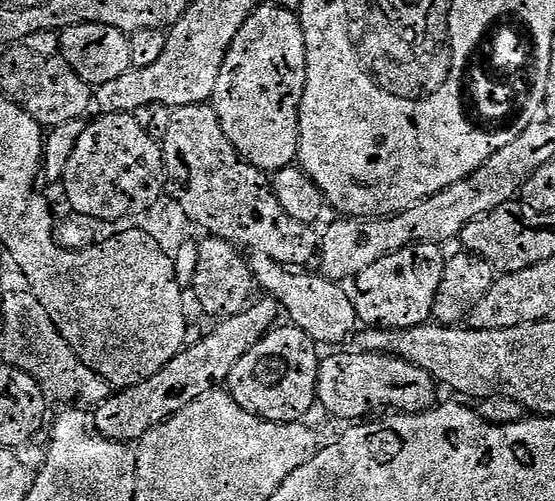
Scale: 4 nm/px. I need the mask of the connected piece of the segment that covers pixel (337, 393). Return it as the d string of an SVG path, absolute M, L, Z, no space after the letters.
M333 354L321 367L316 367L317 375L316 401L329 414L337 418L353 418L349 420L365 420L376 410L384 412L404 412L406 414L420 414L428 410L438 401L438 383L423 368L415 368L398 358L390 358L388 354Z

